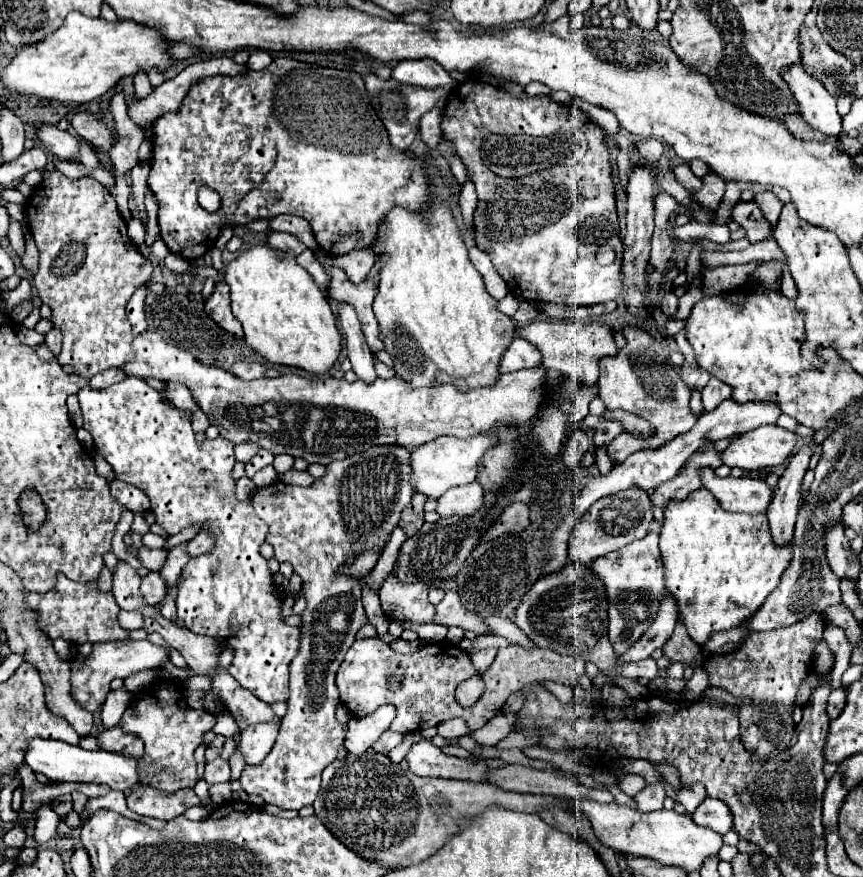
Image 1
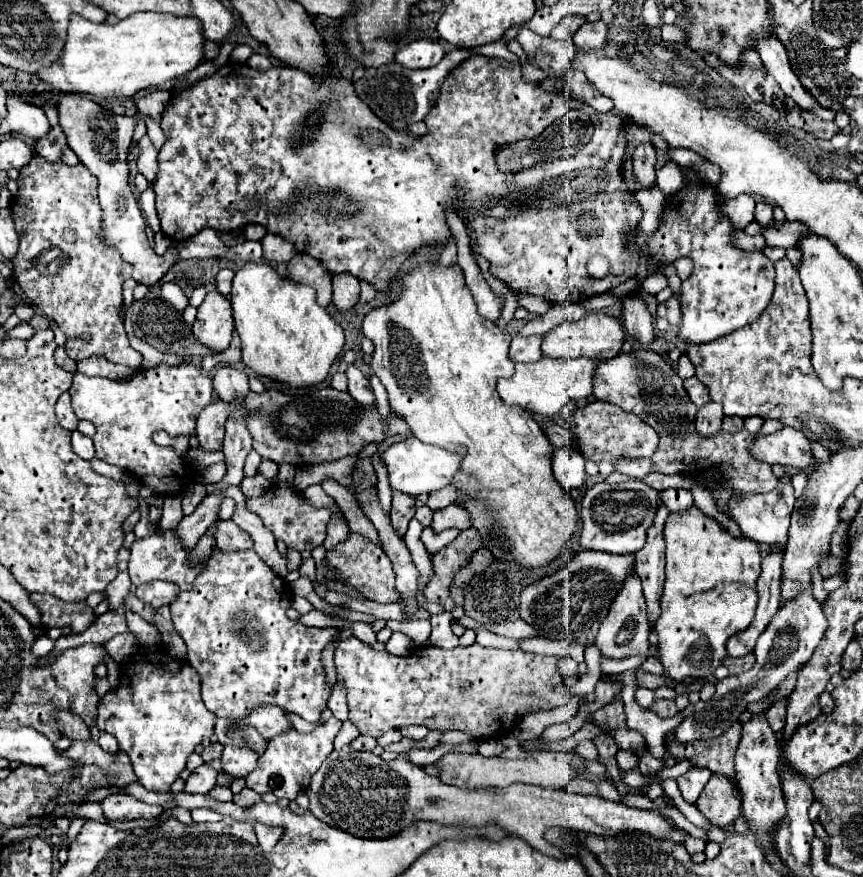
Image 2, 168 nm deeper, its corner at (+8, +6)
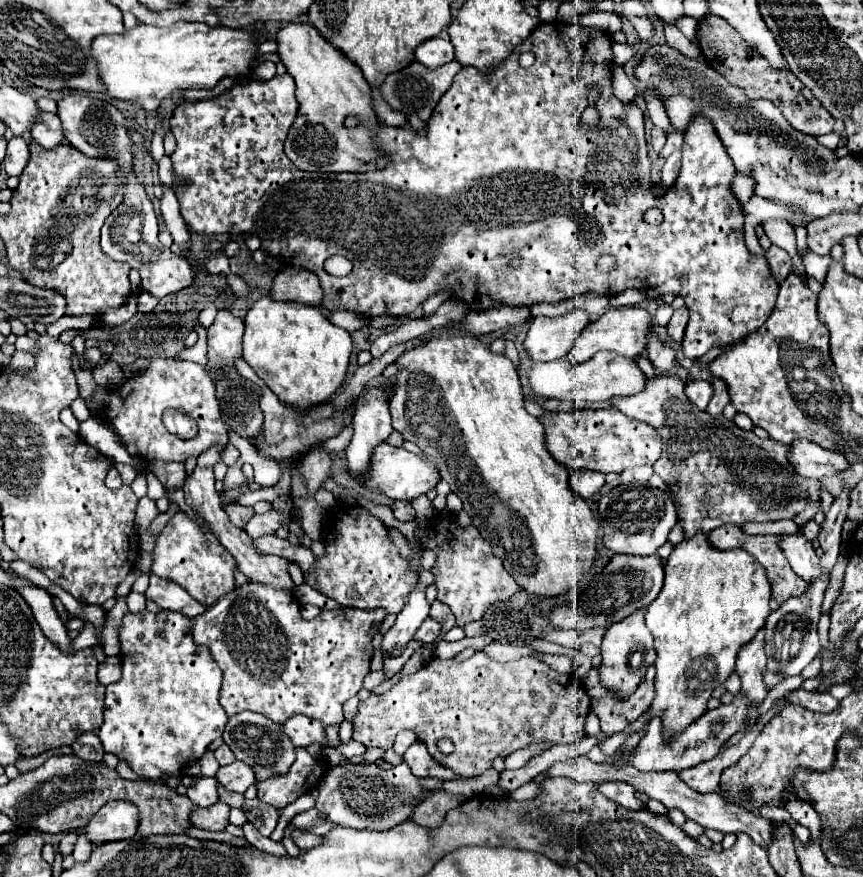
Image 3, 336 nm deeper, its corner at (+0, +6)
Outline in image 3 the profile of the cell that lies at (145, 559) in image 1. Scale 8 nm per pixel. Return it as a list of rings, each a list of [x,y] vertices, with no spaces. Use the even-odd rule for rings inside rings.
[[[181,511],[169,519],[169,523],[161,531],[161,535],[155,543],[155,549],[153,549],[151,573],[181,585],[199,603],[203,603],[207,607],[213,605],[217,599],[221,599],[235,587],[233,569],[235,569],[235,559],[219,543],[219,539],[211,531],[201,529],[201,523],[189,519]]]

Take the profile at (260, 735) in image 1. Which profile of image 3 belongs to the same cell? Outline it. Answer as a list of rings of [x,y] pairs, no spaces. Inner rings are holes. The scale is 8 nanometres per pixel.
[[[233,761],[225,767],[221,767],[215,777],[221,785],[225,785],[227,791],[235,791],[235,793],[245,793],[247,787],[257,783],[253,767],[245,765],[243,761]]]

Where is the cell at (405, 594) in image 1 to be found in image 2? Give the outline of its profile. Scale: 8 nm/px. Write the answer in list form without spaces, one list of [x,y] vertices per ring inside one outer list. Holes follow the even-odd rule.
[[[349,533],[349,537],[345,541],[341,541],[335,549],[327,551],[325,557],[325,579],[331,581],[331,573],[337,571],[339,575],[335,577],[335,581],[341,581],[349,587],[353,587],[355,591],[363,593],[367,599],[375,601],[375,603],[397,603],[399,601],[399,593],[395,589],[395,573],[393,567],[389,565],[389,559],[385,557],[383,549],[375,543],[371,543],[367,537],[359,535],[359,533]]]

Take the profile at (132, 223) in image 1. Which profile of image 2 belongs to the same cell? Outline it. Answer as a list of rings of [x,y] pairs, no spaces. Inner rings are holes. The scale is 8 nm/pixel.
[[[63,95],[59,99],[57,113],[59,113],[59,125],[67,137],[67,145],[75,151],[79,161],[87,165],[99,179],[99,205],[103,211],[101,231],[99,231],[101,241],[109,247],[115,247],[121,253],[121,259],[133,267],[131,277],[137,283],[147,287],[159,283],[163,275],[171,269],[171,253],[157,255],[151,249],[145,233],[147,223],[129,187],[127,153],[133,137],[135,117],[115,115],[83,95]]]

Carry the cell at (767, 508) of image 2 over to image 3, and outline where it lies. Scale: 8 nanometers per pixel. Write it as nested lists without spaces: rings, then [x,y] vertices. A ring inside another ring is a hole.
[[[801,531],[793,535],[783,535],[781,537],[781,551],[785,557],[791,561],[793,571],[807,583],[811,583],[813,577],[821,573],[819,569],[819,557],[815,555],[815,549],[809,539]]]

